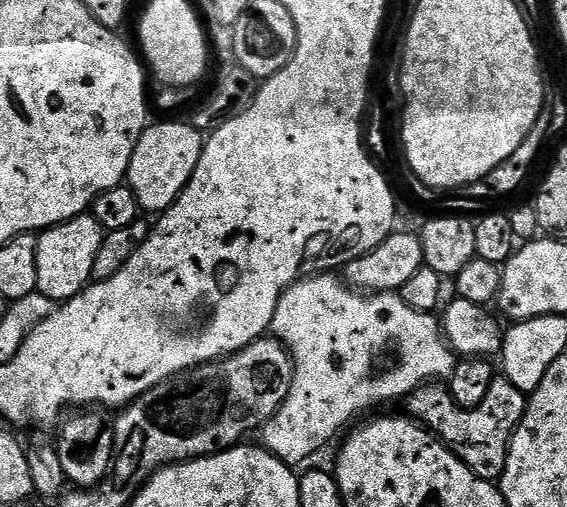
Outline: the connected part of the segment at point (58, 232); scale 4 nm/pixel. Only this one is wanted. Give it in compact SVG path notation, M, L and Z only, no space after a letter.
M93 215L73 217L62 225L39 232L36 240L37 292L55 303L71 301L92 281L92 263L96 263L96 251L100 251L104 230L102 224Z

